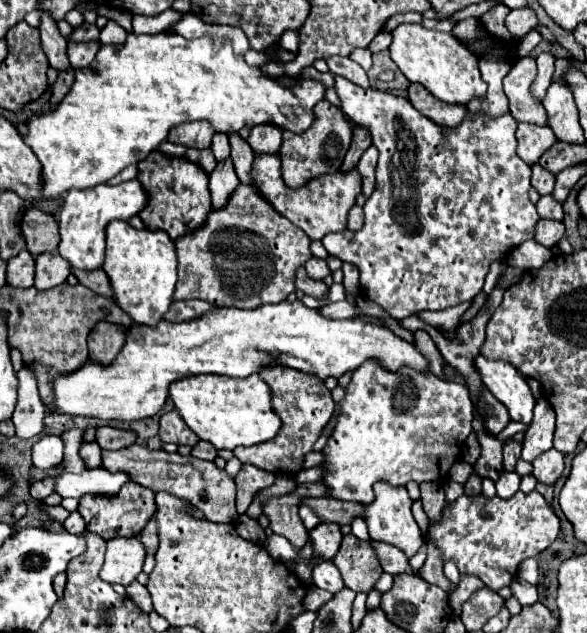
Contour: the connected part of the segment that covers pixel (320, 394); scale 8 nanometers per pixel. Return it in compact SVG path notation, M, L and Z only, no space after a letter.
M263 366L259 370L259 376L271 388L273 410L281 418L281 430L275 438L249 448L235 448L233 454L243 464L253 464L275 476L295 476L303 470L305 454L313 452L313 444L317 442L333 414L335 402L331 398L331 390L325 386L325 382L319 382L315 374L301 374L299 370L291 370L289 366Z

